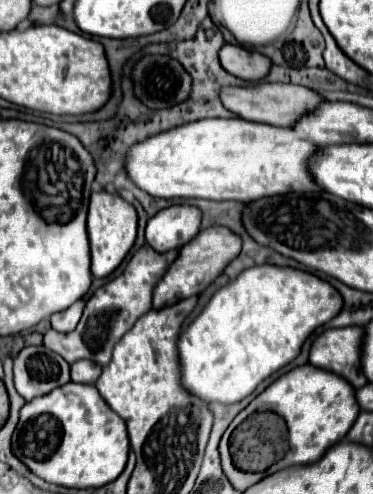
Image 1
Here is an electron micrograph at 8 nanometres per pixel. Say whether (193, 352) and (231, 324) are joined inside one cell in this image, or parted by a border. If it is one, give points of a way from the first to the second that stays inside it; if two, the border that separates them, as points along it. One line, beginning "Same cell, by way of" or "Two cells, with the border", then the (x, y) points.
Same cell, by way of (211, 340)

